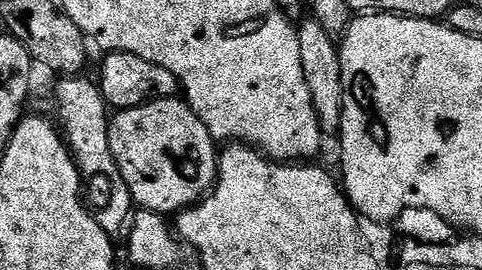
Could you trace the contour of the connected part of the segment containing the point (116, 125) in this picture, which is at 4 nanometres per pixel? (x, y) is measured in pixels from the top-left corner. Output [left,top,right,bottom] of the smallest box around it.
[110,98,219,217]

